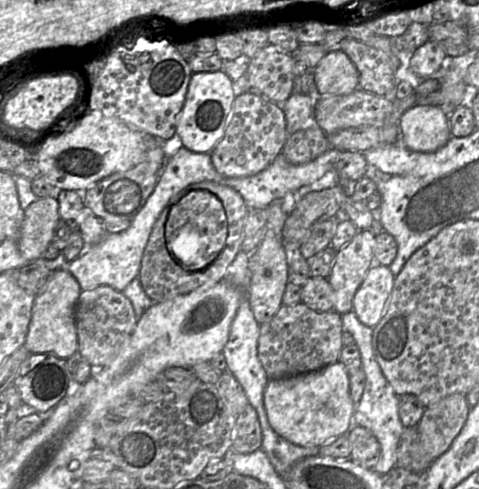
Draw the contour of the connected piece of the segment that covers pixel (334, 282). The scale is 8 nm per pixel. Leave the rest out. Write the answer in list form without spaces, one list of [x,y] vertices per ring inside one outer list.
[[[359,230],[352,241],[337,251],[336,262],[327,280],[332,287],[334,298],[333,310],[341,315],[353,310],[355,293],[361,286],[369,269],[375,264],[375,238],[376,236],[370,230]]]

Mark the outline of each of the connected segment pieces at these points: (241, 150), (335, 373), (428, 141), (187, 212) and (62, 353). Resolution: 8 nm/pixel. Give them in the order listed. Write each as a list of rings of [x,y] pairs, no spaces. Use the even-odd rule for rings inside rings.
[[[246,91],[236,96],[225,134],[210,153],[211,160],[216,171],[225,177],[252,176],[263,171],[282,154],[287,138],[282,106],[256,91]]]
[[[339,361],[316,371],[270,379],[263,393],[269,424],[278,435],[303,447],[320,447],[347,434],[356,408],[349,381],[349,373]]]
[[[415,105],[399,121],[401,143],[415,152],[432,153],[451,138],[449,115],[442,108]]]
[[[191,190],[175,204],[166,224],[166,246],[172,258],[185,270],[199,271],[213,263],[228,236],[227,217],[222,202],[207,190]]]
[[[60,268],[51,273],[32,306],[32,317],[23,344],[30,354],[47,353],[66,360],[78,351],[75,308],[81,292],[78,281],[68,270]]]

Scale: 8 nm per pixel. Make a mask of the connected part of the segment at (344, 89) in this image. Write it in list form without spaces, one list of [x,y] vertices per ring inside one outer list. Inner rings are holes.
[[[342,50],[326,52],[314,68],[314,81],[322,96],[342,96],[359,87],[359,72]]]

